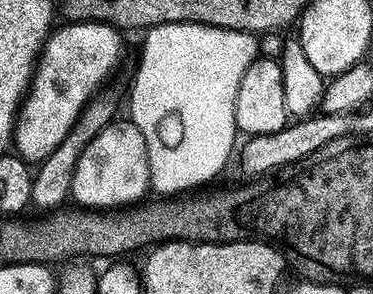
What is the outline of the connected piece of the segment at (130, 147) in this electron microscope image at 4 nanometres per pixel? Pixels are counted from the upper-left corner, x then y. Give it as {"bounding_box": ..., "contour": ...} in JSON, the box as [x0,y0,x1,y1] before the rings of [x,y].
{"bounding_box":[70,123,150,211],"contour":[[[125,123],[118,133],[103,131],[84,147],[80,159],[76,163],[76,171],[72,175],[70,197],[79,206],[95,211],[109,211],[115,207],[129,207],[141,202],[150,189],[150,164],[148,163],[148,147],[144,135],[140,135],[140,127],[133,123]]]}

